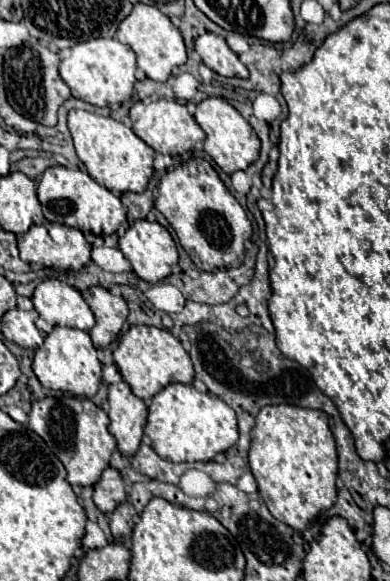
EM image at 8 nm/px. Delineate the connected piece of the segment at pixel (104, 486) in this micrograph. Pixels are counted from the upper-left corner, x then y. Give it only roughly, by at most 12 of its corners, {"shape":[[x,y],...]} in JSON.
{"shape":[[108,466],[94,484],[94,504],[112,512],[124,500],[122,476]]}

